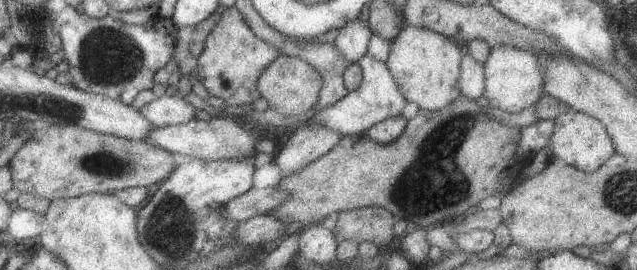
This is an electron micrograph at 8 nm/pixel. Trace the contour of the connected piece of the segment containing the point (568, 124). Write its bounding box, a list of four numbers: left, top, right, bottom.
[548,108,615,173]

